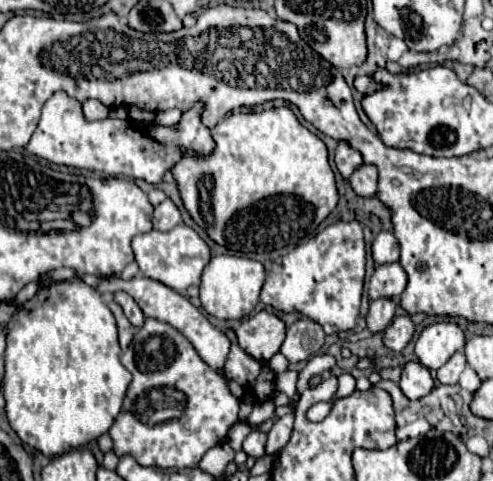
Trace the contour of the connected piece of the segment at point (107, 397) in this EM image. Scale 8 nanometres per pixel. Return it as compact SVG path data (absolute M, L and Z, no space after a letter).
M64 280L50 288L40 288L32 300L22 304L22 310L14 316L14 324L6 334L4 366L4 398L10 426L24 444L50 458L70 448L80 448L90 440L98 440L118 416L132 380L130 372L120 362L114 316L100 292L86 286L82 280Z

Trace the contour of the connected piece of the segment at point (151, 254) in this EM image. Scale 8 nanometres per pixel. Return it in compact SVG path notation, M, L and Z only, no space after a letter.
M178 224L170 232L160 232L160 230L150 230L146 234L138 234L132 240L134 256L140 266L140 272L148 278L154 278L176 292L186 292L188 286L200 286L200 274L204 266L210 262L210 248L208 244L196 234L186 224Z

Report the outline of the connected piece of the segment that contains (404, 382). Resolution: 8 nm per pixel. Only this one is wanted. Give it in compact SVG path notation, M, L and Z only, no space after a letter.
M416 360L406 362L402 366L402 374L400 374L400 388L406 394L406 398L410 398L410 400L418 400L418 398L426 396L434 388L430 370Z

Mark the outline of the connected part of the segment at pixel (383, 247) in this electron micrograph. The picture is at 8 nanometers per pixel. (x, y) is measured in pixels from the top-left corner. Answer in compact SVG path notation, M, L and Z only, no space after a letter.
M382 230L372 244L372 256L376 264L388 264L388 262L396 262L400 258L400 246L398 240L392 232Z

